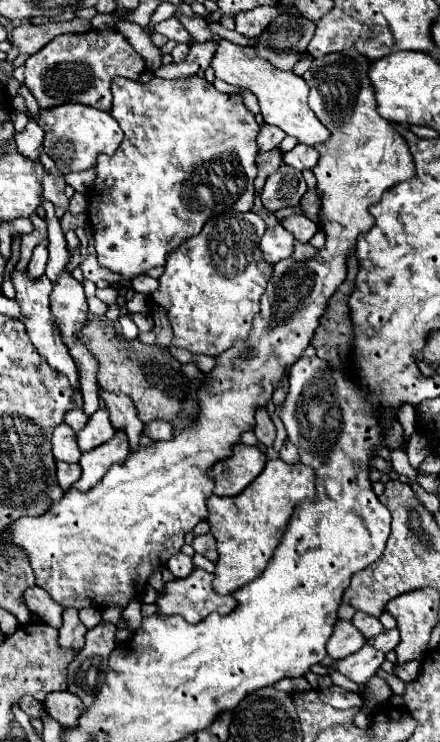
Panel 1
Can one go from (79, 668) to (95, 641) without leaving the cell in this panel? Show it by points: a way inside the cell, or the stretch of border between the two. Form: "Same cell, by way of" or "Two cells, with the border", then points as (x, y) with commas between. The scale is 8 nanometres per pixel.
Same cell, by way of (83, 654)

